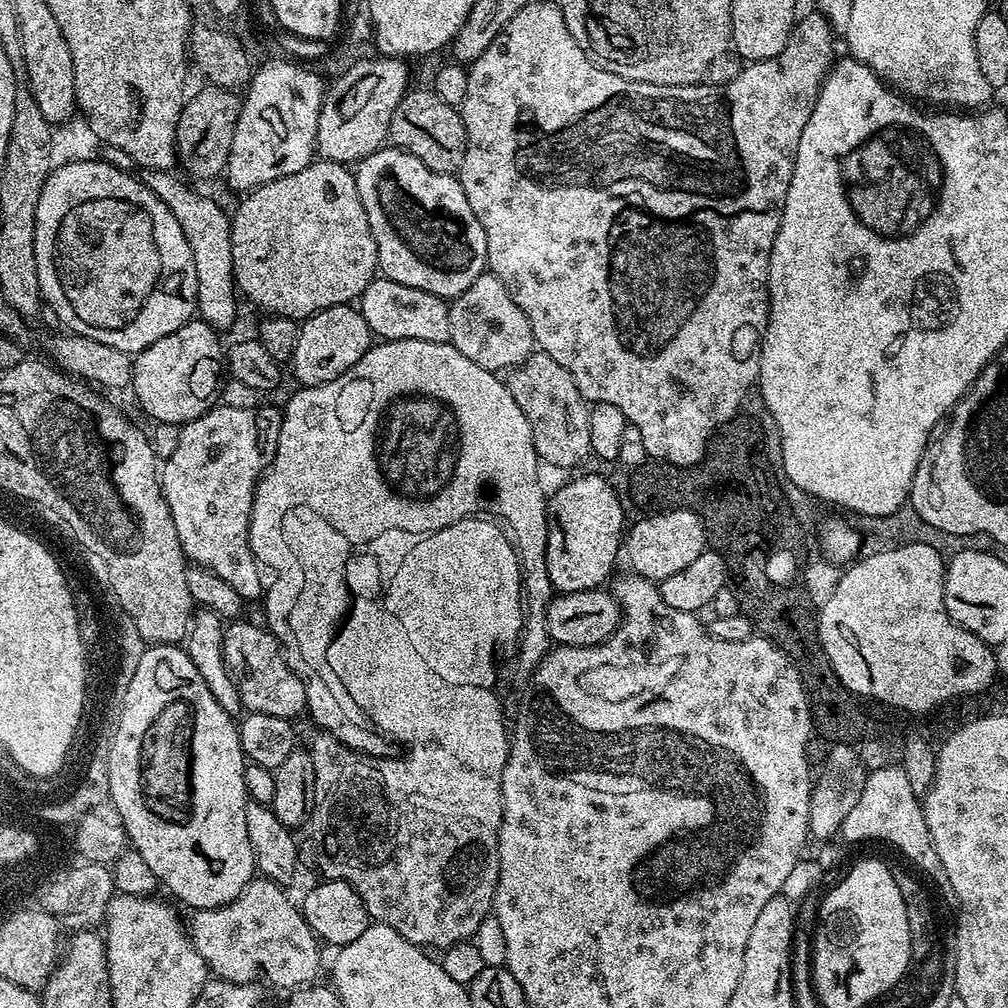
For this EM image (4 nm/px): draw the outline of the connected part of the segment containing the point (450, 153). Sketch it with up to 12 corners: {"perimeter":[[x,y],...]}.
{"perimeter":[[408,90],[388,135],[435,172],[459,173],[466,126],[459,107]]}

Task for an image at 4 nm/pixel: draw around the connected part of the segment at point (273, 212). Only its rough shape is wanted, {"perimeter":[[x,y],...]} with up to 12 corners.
{"perimeter":[[321,158],[232,218],[239,295],[303,322],[378,276],[351,167]]}

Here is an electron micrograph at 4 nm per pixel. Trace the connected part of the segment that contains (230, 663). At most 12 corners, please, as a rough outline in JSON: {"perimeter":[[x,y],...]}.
{"perimeter":[[229,623],[224,661],[248,712],[287,720],[306,684],[267,627]]}

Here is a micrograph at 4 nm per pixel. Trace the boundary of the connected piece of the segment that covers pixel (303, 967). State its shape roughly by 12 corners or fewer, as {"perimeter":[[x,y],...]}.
{"perimeter":[[253,878],[186,927],[213,977],[308,986],[321,941]]}

